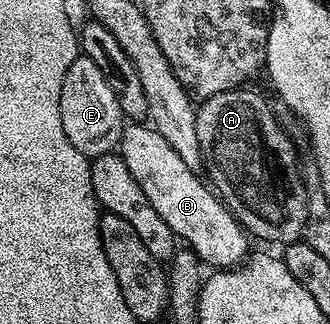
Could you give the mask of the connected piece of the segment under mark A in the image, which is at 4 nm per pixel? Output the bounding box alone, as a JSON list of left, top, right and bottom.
[196,89,308,245]

